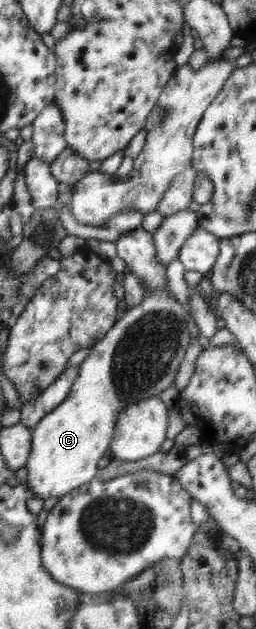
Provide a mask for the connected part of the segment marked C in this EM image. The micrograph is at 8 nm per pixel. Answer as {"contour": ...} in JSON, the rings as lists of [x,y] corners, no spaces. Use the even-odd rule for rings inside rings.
{"contour":[[[137,229],[120,236],[115,244],[125,268],[138,278],[144,300],[126,311],[104,338],[90,347],[68,398],[32,429],[24,485],[44,501],[60,498],[96,478],[98,462],[110,448],[119,412],[135,402],[158,396],[170,386],[191,339],[185,309],[167,288],[166,267],[156,259],[153,234]]]}

